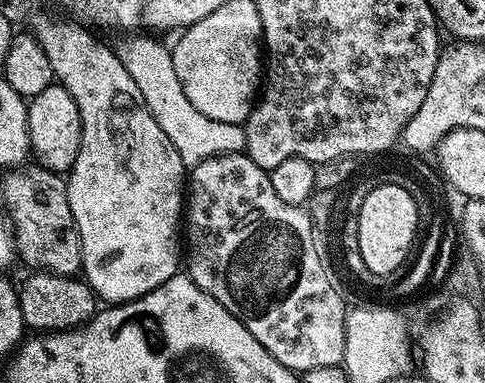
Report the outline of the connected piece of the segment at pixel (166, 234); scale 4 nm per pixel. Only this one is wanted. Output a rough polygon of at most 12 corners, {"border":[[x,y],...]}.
{"border":[[35,39],[81,112],[66,175],[104,303],[180,273],[185,167],[118,53]]}

